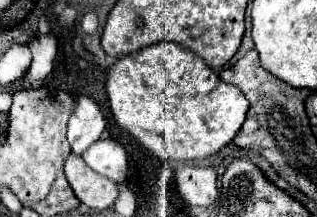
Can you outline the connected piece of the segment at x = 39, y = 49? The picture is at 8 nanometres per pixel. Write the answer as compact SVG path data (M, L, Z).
M38 36L28 44L28 48L32 50L34 58L28 72L24 74L24 82L20 86L22 90L40 88L46 76L52 72L54 56L56 56L56 40L52 36Z

